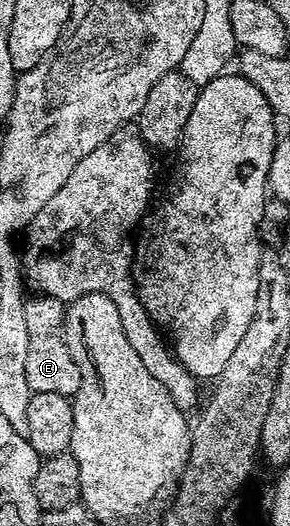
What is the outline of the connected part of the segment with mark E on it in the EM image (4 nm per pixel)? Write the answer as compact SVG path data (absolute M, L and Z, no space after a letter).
M46 295L28 296L24 303L29 349L26 352L25 376L32 393L56 393L74 398L81 387L81 371L69 355L63 334L64 302Z

